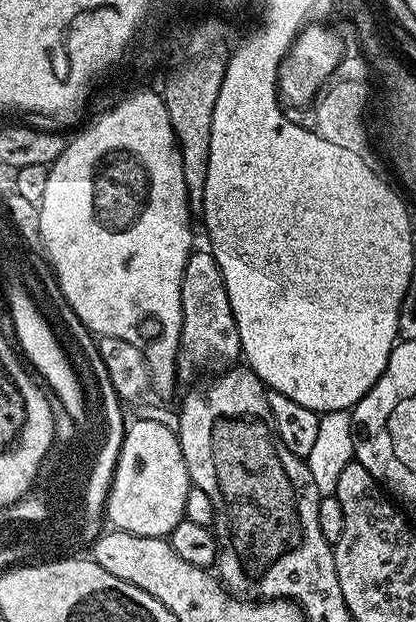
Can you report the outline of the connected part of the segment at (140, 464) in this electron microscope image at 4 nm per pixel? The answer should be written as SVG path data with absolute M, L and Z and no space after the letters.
M130 420L116 454L117 470L113 476L109 494L106 495L104 520L113 529L131 535L168 538L169 533L175 531L179 522L185 520L187 495L191 488L187 463L183 459L183 451L176 432L170 426L168 429L161 421Z

